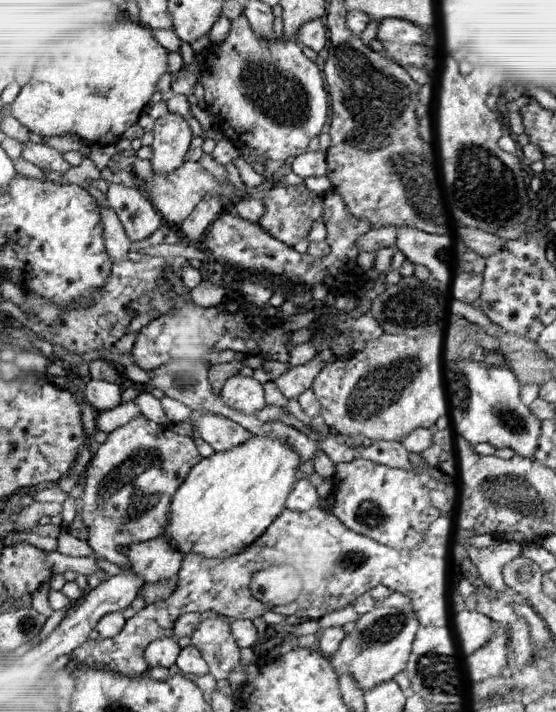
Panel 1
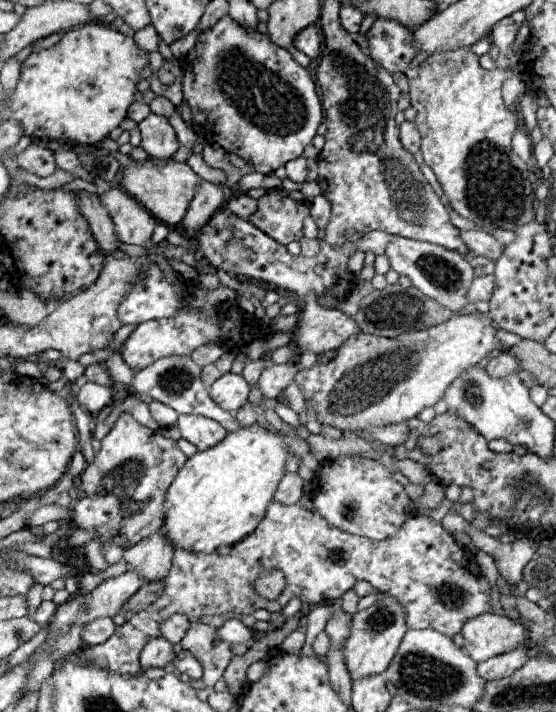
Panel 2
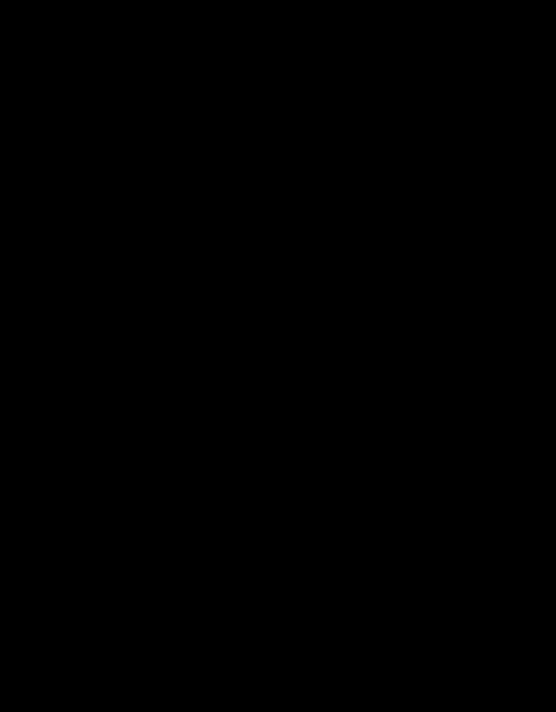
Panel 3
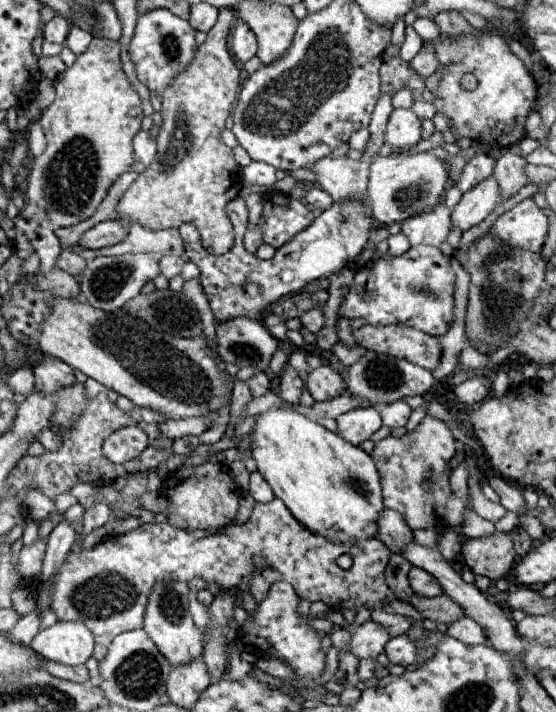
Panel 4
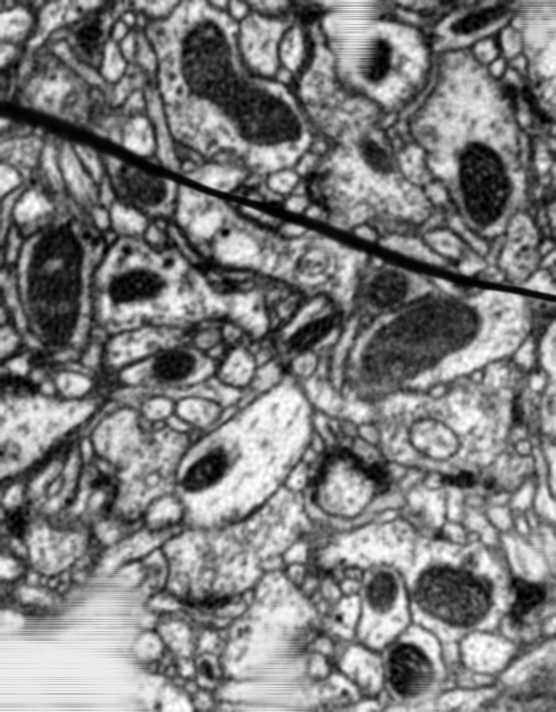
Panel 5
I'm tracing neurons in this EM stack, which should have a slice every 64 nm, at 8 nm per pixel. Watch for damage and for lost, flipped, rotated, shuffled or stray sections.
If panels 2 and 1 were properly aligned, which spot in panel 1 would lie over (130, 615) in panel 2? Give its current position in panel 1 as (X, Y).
(137, 610)

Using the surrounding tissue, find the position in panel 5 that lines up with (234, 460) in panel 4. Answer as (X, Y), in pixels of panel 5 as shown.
(321, 448)

